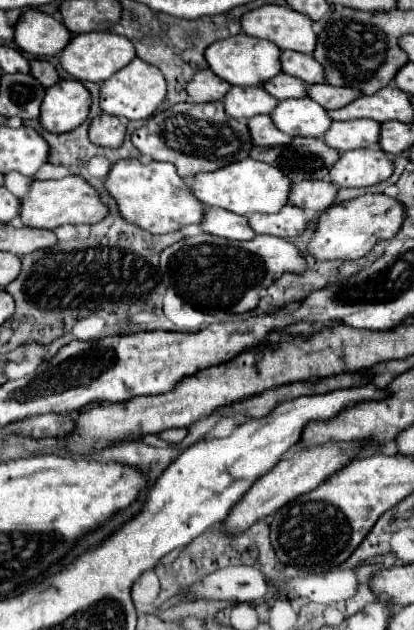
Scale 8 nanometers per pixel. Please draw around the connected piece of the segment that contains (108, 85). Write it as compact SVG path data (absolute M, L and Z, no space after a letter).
M135 57L127 67L123 67L111 79L101 83L101 87L99 87L99 107L107 115L125 117L125 119L147 119L161 105L161 101L165 99L165 93L167 93L167 85L165 85L163 73L157 67L153 67L145 61L141 61L139 57Z

